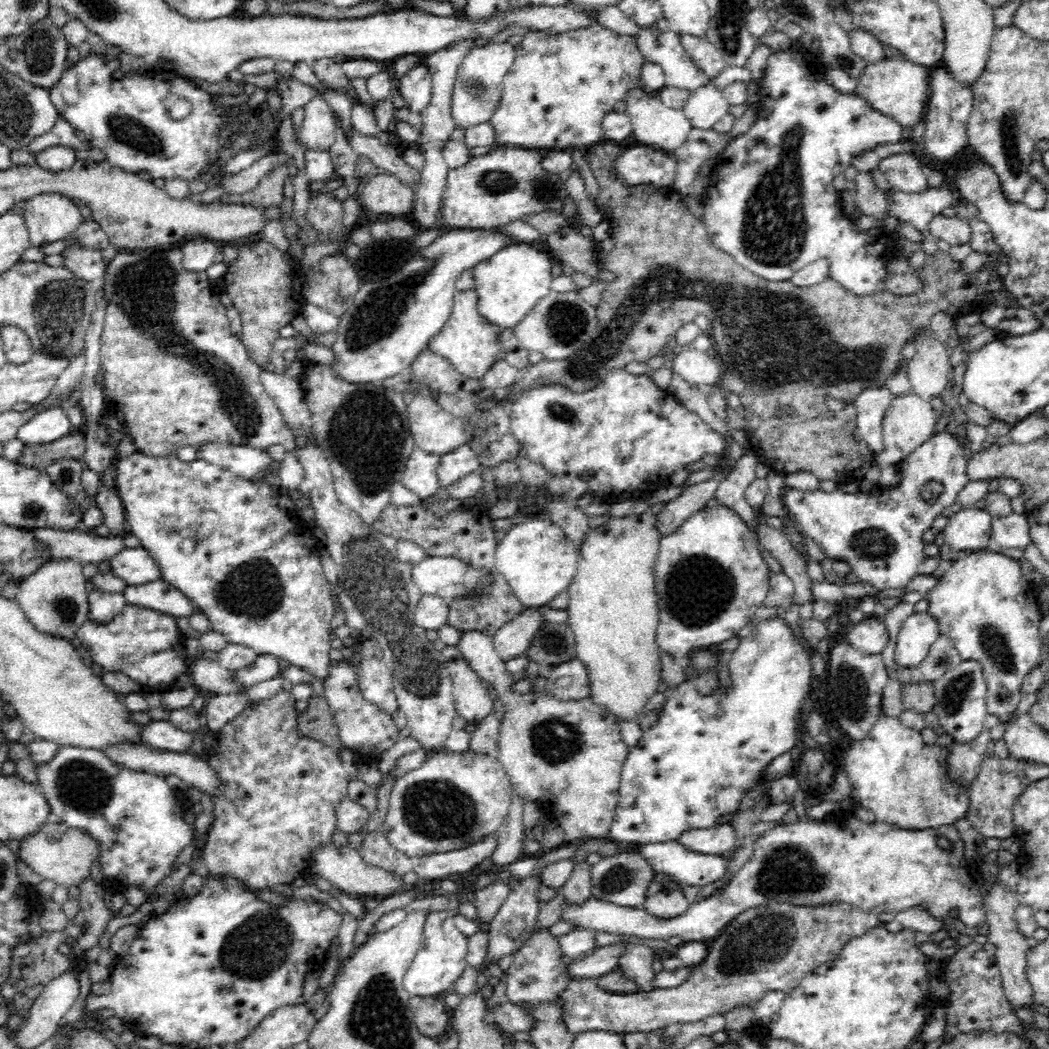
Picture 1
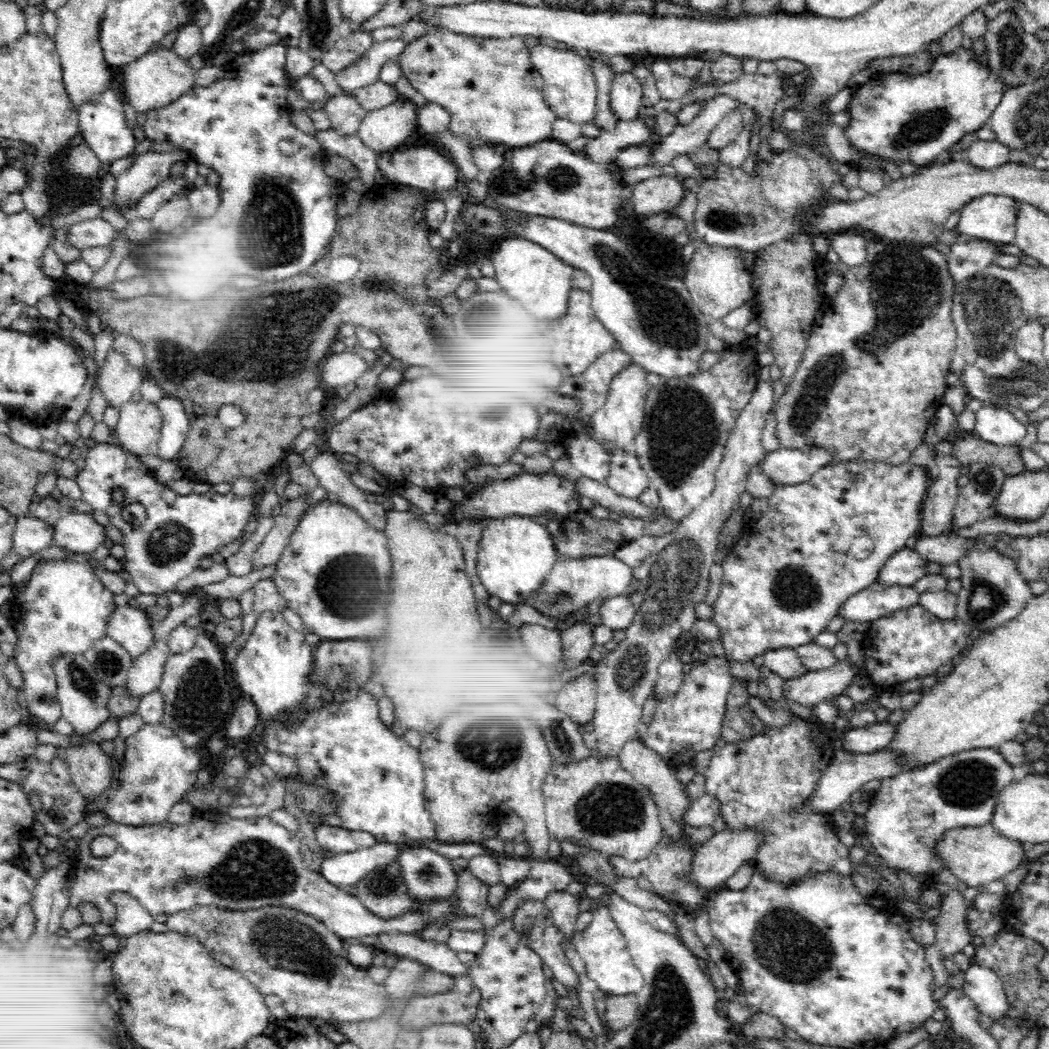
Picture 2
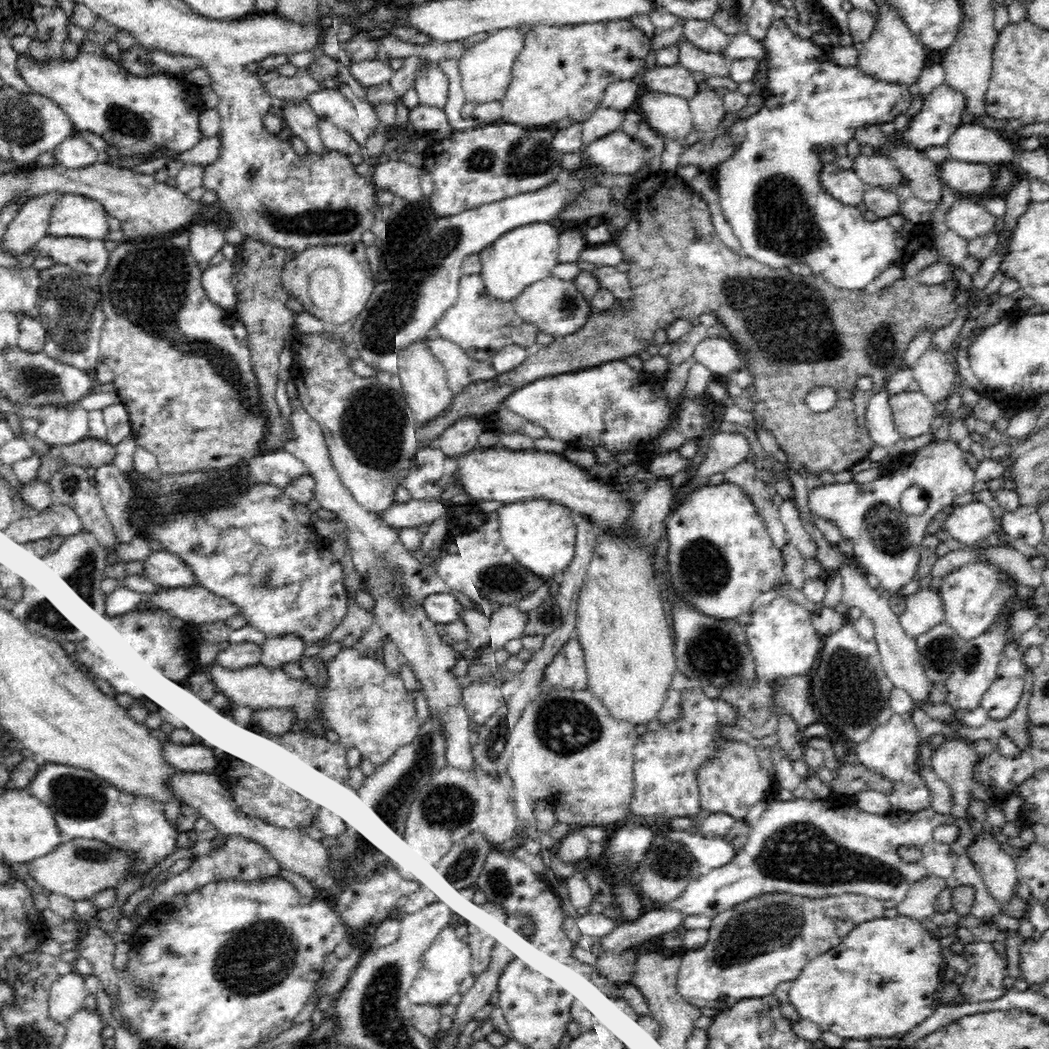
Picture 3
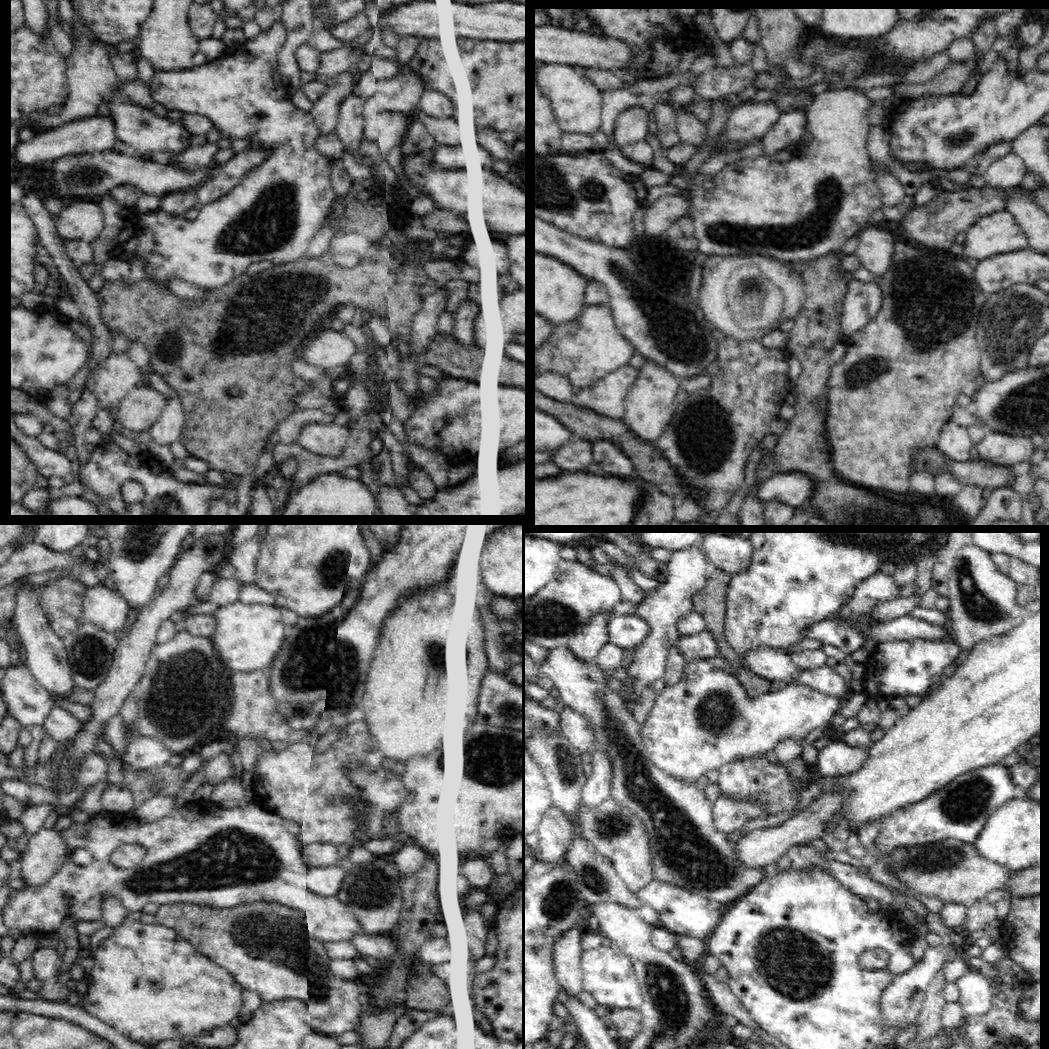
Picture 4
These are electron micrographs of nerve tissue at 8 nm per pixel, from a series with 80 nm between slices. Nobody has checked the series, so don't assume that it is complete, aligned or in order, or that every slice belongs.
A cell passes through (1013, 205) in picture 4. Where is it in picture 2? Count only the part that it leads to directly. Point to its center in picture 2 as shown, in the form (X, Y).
(1035, 234)

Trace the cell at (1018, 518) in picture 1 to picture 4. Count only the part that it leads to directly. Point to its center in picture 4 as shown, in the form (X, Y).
(0, 531)

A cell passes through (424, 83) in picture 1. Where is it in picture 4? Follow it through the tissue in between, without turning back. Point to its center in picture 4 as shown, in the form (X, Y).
(630, 126)

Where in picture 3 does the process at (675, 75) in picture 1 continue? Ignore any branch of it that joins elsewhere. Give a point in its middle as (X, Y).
(692, 58)

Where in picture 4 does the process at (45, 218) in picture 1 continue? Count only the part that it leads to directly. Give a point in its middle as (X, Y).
(998, 233)

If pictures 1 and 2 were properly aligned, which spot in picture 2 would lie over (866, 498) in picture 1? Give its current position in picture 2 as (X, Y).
(182, 498)

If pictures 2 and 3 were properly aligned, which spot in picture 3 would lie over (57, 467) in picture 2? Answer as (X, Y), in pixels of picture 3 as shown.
(993, 453)

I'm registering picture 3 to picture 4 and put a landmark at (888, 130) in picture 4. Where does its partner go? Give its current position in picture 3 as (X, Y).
(195, 113)

